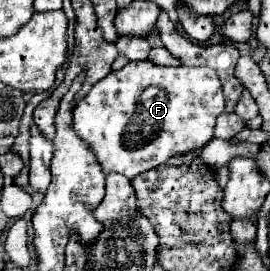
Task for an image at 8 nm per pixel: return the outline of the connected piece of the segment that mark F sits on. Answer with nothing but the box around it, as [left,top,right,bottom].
[73,61,225,179]

